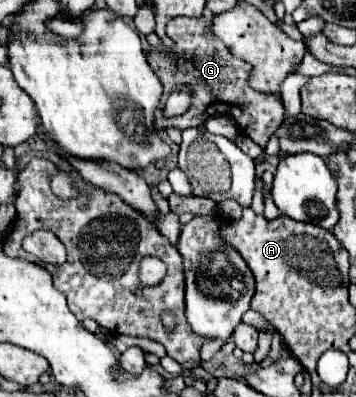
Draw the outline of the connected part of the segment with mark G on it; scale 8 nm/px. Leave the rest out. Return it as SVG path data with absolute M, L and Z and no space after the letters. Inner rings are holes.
M204 16L202 18L174 18L166 26L166 34L174 40L174 50L168 50L164 46L148 48L148 52L146 52L148 64L156 72L156 76L160 78L160 82L164 86L160 104L154 114L154 128L164 130L164 128L176 126L180 130L186 130L186 128L202 126L214 114L226 114L226 116L234 118L238 130L244 136L252 138L258 146L264 148L268 144L270 136L274 134L274 130L284 120L284 106L278 98L252 90L248 86L248 76L250 76L252 66L248 62L242 62L240 58L234 58L230 54L230 50L222 44L222 40L218 40L216 36L204 38L206 30L212 32L212 26L204 20ZM178 84L180 86L188 84L194 88L194 104L184 116L164 118L162 104L170 96L170 90L178 88Z

